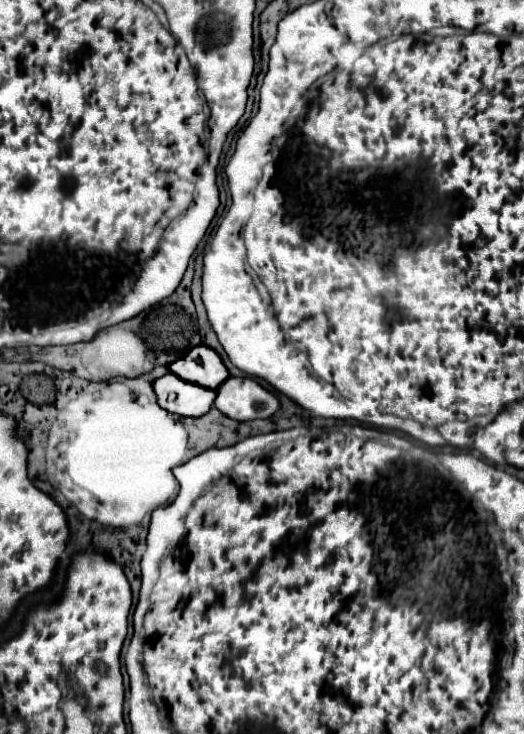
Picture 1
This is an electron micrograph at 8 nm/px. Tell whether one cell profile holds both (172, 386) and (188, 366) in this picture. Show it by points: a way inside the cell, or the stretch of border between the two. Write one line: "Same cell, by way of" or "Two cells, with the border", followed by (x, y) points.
Two cells, with the border (169, 372), (178, 376), (181, 380), (198, 384), (203, 386), (203, 388), (216, 390)

